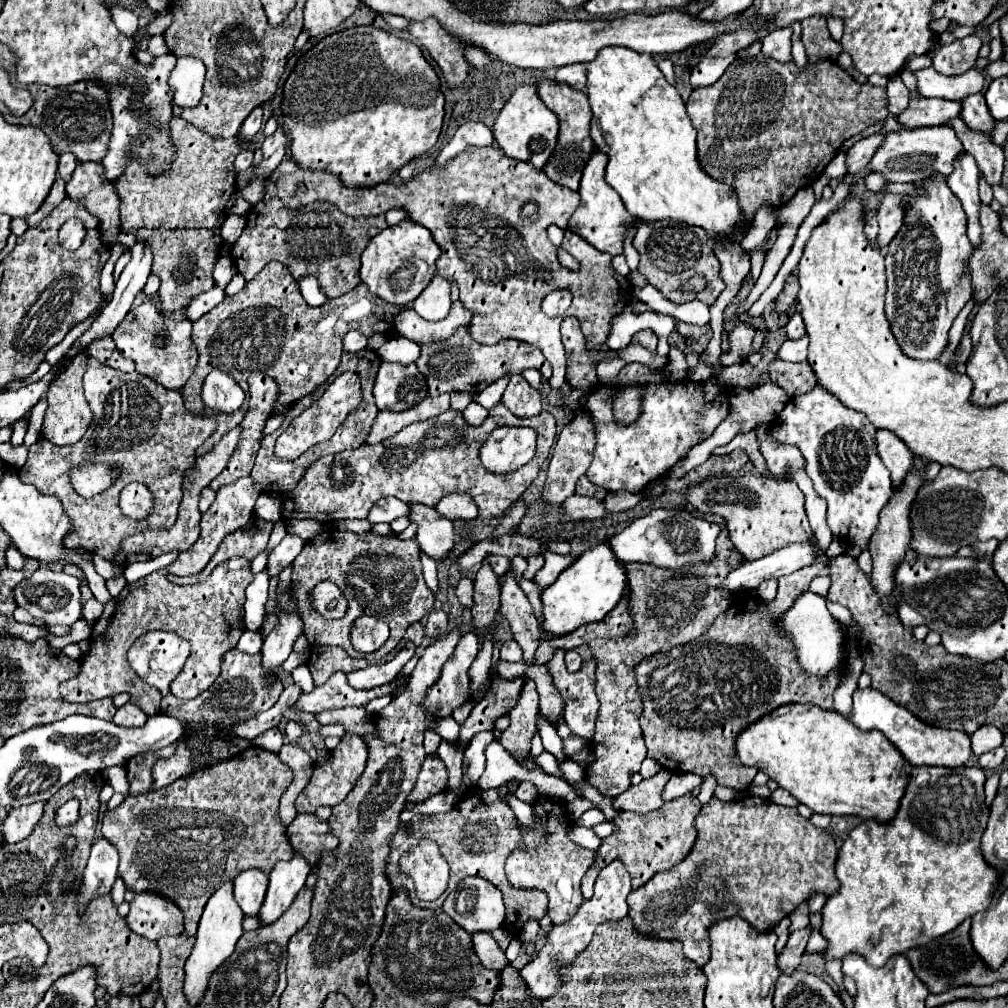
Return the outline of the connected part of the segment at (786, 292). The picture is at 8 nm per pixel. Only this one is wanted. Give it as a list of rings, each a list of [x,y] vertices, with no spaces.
[[[790,274],[790,276],[786,278],[786,284],[784,284],[782,292],[774,298],[774,310],[776,310],[776,312],[786,312],[786,310],[790,310],[790,308],[794,306],[794,302],[796,302],[796,292],[798,292],[796,276]]]

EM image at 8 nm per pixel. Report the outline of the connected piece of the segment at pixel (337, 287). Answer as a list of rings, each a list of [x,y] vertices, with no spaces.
[[[272,198],[252,206],[248,224],[232,248],[232,260],[246,280],[252,280],[264,264],[280,260],[296,280],[306,274],[316,274],[326,296],[342,296],[360,284],[360,254],[386,226],[384,214],[352,218],[328,202],[314,202],[290,210],[278,198]]]

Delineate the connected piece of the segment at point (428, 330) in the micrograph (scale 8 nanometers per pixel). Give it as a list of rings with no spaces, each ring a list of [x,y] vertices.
[[[460,300],[452,304],[450,314],[440,322],[426,322],[414,312],[414,308],[406,306],[396,318],[396,330],[414,342],[436,342],[446,340],[458,326],[468,324],[468,320],[472,320],[472,314],[466,314],[466,308],[460,304]]]

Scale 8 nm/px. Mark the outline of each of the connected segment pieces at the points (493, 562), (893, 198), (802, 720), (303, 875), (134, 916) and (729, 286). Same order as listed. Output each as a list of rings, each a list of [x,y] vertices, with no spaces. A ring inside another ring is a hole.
[[[488,556],[488,564],[492,566],[496,576],[504,576],[506,574],[506,568],[508,568],[508,560],[506,558],[502,558],[502,556]]]
[[[886,194],[882,200],[882,206],[878,210],[878,224],[880,224],[880,234],[878,234],[878,244],[880,248],[888,246],[896,232],[900,230],[900,224],[904,222],[904,212],[906,212],[906,200],[902,194]]]
[[[812,704],[780,706],[774,712],[760,718],[738,734],[736,752],[746,766],[764,770],[780,788],[788,790],[798,802],[806,804],[816,814],[830,816],[860,816],[864,820],[890,822],[906,792],[910,774],[906,772],[906,760],[898,754],[896,746],[886,740],[878,730],[860,730],[848,718],[834,710],[822,710]]]
[[[294,854],[290,862],[278,862],[274,866],[270,874],[266,900],[258,912],[260,926],[276,922],[282,916],[282,912],[290,908],[298,890],[304,886],[308,874],[310,874],[310,866],[298,854]]]
[[[142,892],[136,894],[134,900],[130,902],[130,912],[126,916],[128,928],[132,932],[148,938],[148,940],[158,940],[162,936],[176,936],[184,930],[184,916],[178,906],[174,906],[170,900]]]
[[[712,236],[712,240],[714,240],[714,254],[722,264],[722,276],[726,282],[726,290],[718,296],[714,306],[710,306],[712,336],[720,336],[722,322],[724,322],[722,312],[732,302],[732,298],[738,294],[740,280],[744,280],[746,274],[750,272],[750,258],[742,248],[720,248],[720,240],[716,240],[716,236]]]

